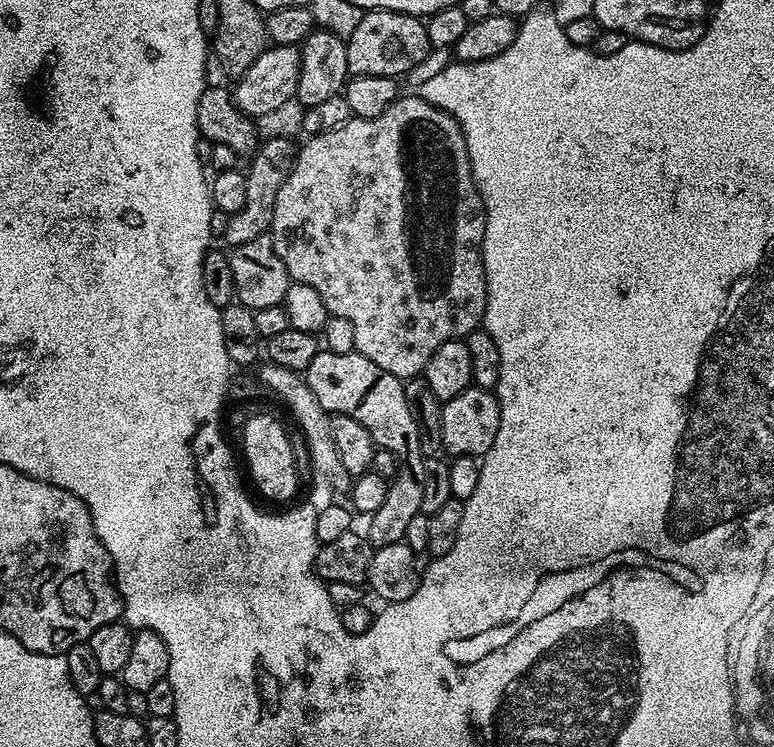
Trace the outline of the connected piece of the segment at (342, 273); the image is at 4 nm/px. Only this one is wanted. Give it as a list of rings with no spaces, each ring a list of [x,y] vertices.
[[[418,94],[401,95],[386,110],[382,110],[382,114],[378,114],[378,118],[362,118],[350,119],[338,130],[330,130],[326,134],[318,134],[317,136],[307,137],[299,145],[298,151],[292,162],[292,169],[286,178],[286,182],[282,182],[282,190],[278,190],[278,198],[280,204],[294,204],[298,206],[298,218],[300,220],[310,220],[310,232],[316,232],[316,240],[318,240],[318,295],[321,296],[322,302],[326,302],[329,313],[338,318],[346,318],[354,330],[354,348],[366,358],[370,358],[370,362],[374,362],[374,366],[378,366],[381,373],[389,376],[397,376],[399,380],[411,380],[413,376],[419,376],[423,373],[426,362],[430,362],[430,358],[434,354],[434,350],[438,350],[438,346],[442,346],[442,342],[450,342],[451,340],[464,340],[481,327],[484,318],[484,307],[486,306],[486,278],[484,277],[484,200],[480,196],[479,190],[476,189],[476,183],[472,177],[472,167],[470,166],[470,158],[466,150],[466,142],[464,135],[460,129],[460,124],[453,116],[447,116],[443,110],[436,108],[430,102],[426,102]]]

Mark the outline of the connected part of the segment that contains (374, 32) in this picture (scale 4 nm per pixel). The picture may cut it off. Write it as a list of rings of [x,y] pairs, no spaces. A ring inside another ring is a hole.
[[[383,10],[365,11],[346,43],[346,62],[352,76],[403,77],[411,68],[418,66],[418,62],[422,62],[433,48],[426,34],[426,23],[421,17]]]

